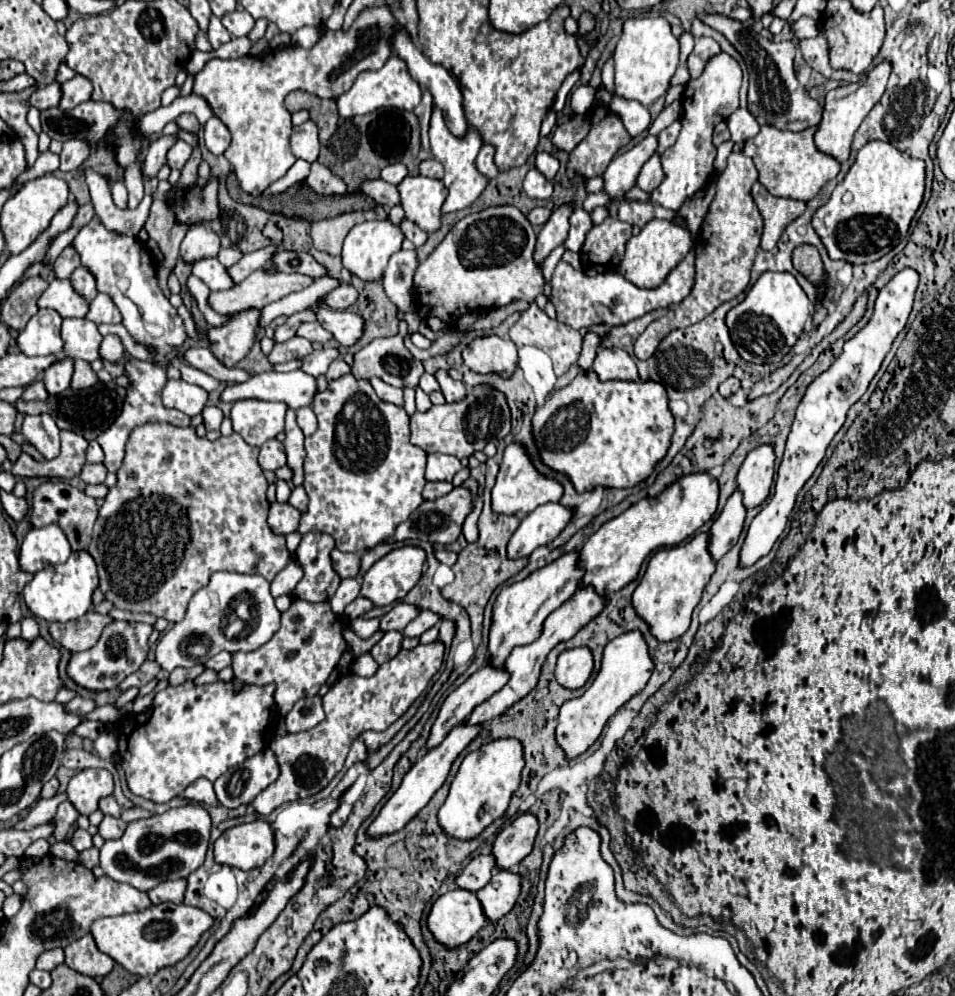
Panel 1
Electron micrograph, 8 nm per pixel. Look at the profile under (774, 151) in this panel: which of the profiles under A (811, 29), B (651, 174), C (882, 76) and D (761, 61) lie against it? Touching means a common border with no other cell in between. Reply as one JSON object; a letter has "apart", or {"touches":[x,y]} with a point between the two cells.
{"A":"apart","B":"apart","C":{"touches":[820,149]},"D":{"touches":[788,129]}}

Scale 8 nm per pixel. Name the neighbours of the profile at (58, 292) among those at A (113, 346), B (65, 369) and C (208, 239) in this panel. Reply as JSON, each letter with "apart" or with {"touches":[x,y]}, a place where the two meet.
{"A":"apart","B":"apart","C":"apart"}

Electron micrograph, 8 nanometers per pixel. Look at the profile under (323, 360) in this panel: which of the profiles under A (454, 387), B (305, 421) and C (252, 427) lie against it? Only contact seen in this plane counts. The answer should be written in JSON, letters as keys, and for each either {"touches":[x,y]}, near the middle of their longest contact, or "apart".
{"A":"apart","B":"apart","C":"apart"}

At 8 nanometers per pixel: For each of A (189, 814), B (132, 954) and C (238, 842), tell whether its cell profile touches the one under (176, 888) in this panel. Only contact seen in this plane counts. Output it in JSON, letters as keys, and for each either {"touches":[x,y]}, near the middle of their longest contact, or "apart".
{"A":{"touches":[165,881]},"B":{"touches":[168,901]},"C":"apart"}

